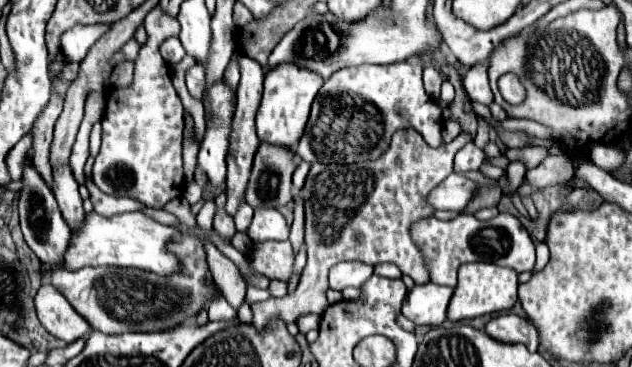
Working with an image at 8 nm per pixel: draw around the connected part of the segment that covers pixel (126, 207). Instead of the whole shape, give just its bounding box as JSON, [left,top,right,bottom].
[85,177,145,217]

